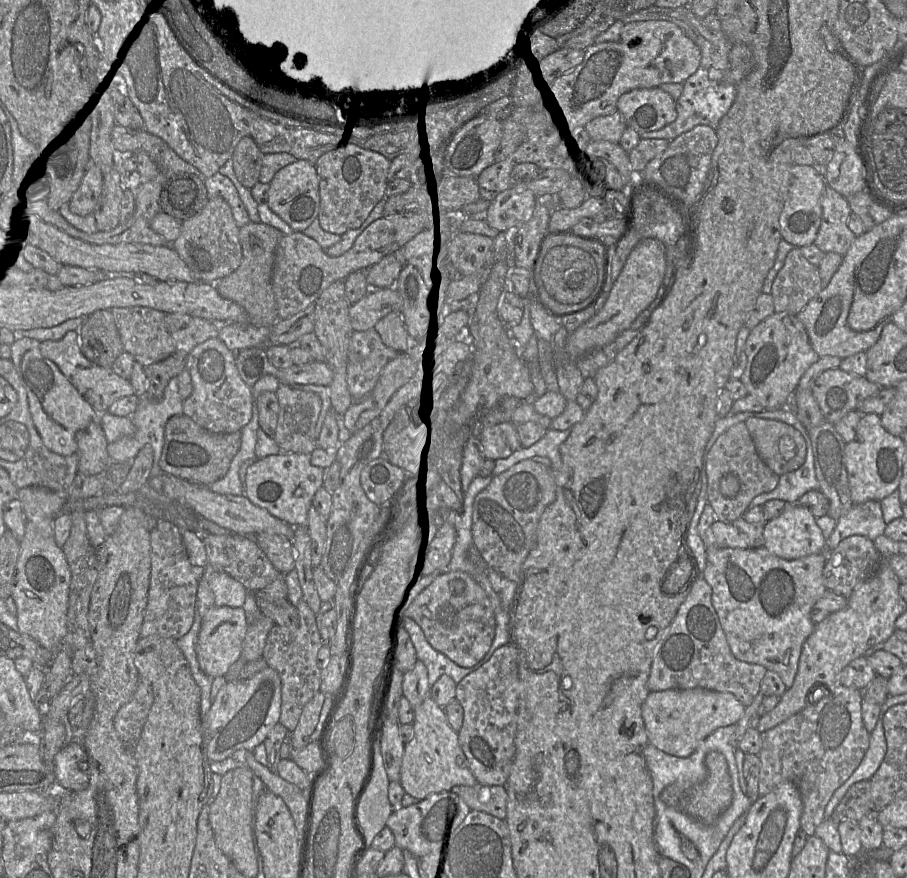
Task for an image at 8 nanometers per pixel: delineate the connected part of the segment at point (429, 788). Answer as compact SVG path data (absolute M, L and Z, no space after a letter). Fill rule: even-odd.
M431 697L414 707L413 728L414 737L405 745L399 780L406 794L422 800L433 793L451 792L457 786L474 786L477 784L460 747L458 733L450 726L445 711Z

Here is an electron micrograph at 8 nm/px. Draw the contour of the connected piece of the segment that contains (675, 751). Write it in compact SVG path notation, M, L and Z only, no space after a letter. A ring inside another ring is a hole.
M704 688L649 692L641 713L648 743L676 757L687 757L716 729L735 725L746 707L729 692Z

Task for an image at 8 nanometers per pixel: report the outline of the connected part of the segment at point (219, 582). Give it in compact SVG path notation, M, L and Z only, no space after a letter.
M214 570L209 576L209 586L214 595L214 606L243 607L248 590L229 574Z

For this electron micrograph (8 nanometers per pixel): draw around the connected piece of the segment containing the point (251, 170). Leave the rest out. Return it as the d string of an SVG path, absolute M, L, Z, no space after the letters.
M243 137L234 150L233 170L239 182L247 189L259 182L263 155L251 137Z

